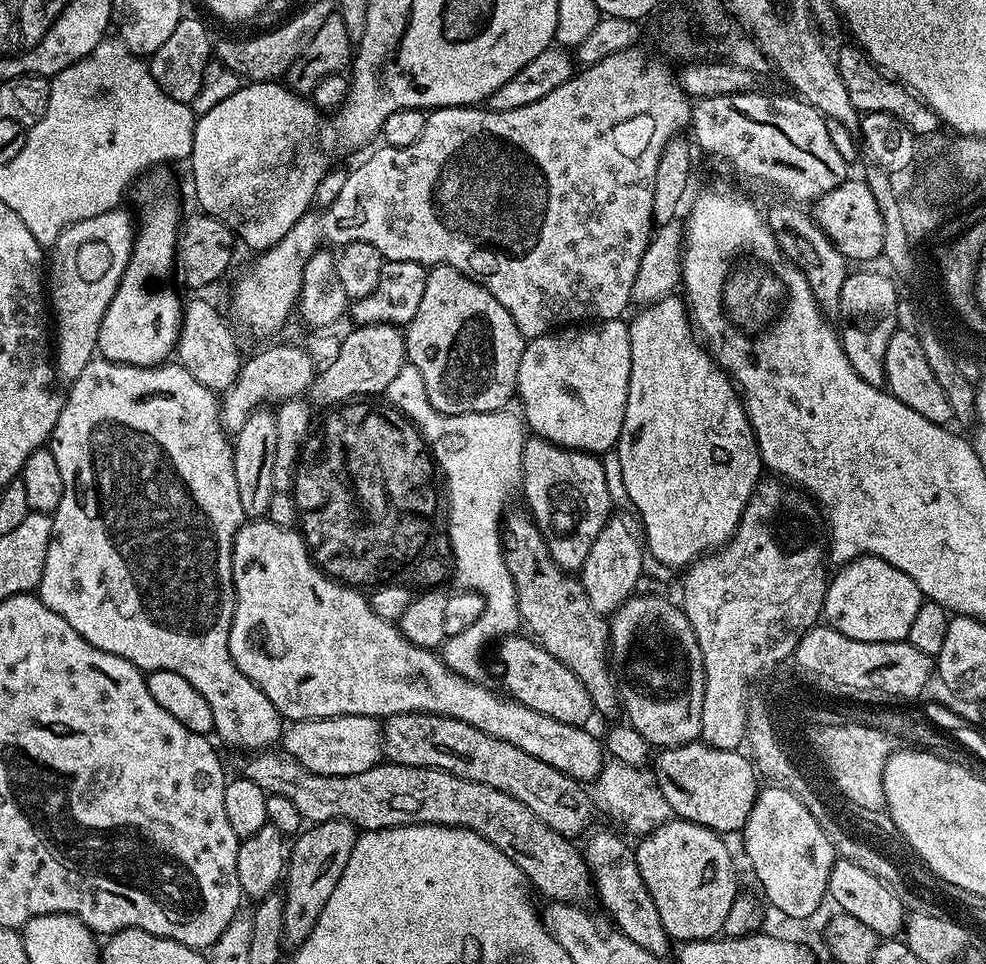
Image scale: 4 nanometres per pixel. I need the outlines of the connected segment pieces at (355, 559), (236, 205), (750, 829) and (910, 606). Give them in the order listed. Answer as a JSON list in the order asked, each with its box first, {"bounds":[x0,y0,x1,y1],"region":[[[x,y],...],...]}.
[{"bounds":[294,402,434,590],"region":[[[348,402],[329,411],[332,413],[324,425],[304,441],[294,473],[298,528],[312,559],[331,579],[360,590],[394,581],[392,572],[420,548],[428,515],[432,513],[432,484],[428,484],[428,476],[434,471],[433,457],[419,428],[391,406],[371,408],[368,404],[371,403]]]},{"bounds":[190,82,330,254],"region":[[[280,82],[245,83],[214,110],[206,110],[196,121],[190,157],[199,211],[224,223],[240,244],[253,248],[256,254],[286,238],[294,222],[313,207],[318,184],[330,169],[320,145],[320,117],[320,108],[311,99],[296,95]]]},{"bounds":[742,786,837,920],"region":[[[783,786],[761,787],[752,803],[750,818],[742,830],[748,864],[764,891],[763,899],[773,904],[784,916],[804,920],[820,908],[828,896],[830,870],[836,864],[837,845],[824,831],[817,813]]]},{"bounds":[823,556,922,642],"region":[[[860,556],[857,560],[835,569],[836,577],[833,575],[828,582],[828,589],[824,595],[823,619],[827,627],[838,630],[838,634],[846,634],[846,638],[858,642],[898,642],[907,640],[910,634],[910,626],[918,615],[918,606],[922,597],[914,578],[910,574],[902,574],[890,562],[886,562],[880,556]]]}]

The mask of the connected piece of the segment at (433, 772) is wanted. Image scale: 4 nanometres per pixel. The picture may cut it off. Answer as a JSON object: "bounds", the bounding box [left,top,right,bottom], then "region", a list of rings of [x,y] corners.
{"bounds":[245,750,594,903],"region":[[[262,750],[255,753],[252,757],[248,758],[249,762],[246,766],[245,777],[254,782],[260,789],[262,789],[267,795],[282,796],[286,798],[297,810],[297,812],[306,820],[307,823],[320,823],[322,821],[332,820],[346,820],[355,824],[359,829],[363,831],[376,831],[380,828],[399,827],[402,824],[440,824],[448,827],[460,827],[468,828],[472,832],[478,833],[480,836],[486,838],[490,843],[495,846],[496,849],[502,850],[504,854],[511,861],[514,862],[520,870],[522,870],[525,879],[529,882],[529,885],[536,891],[536,889],[549,901],[560,900],[568,903],[575,903],[577,900],[584,902],[588,896],[592,896],[594,892],[594,885],[591,880],[591,872],[588,869],[588,864],[584,860],[584,855],[581,849],[575,844],[569,837],[564,837],[554,831],[552,827],[547,826],[528,806],[522,805],[522,802],[518,802],[512,795],[506,794],[504,791],[498,790],[496,787],[486,786],[484,783],[476,783],[473,780],[458,778],[452,772],[440,771],[437,768],[426,767],[410,767],[396,764],[392,761],[386,760],[376,764],[374,767],[370,767],[369,770],[364,770],[359,774],[348,775],[316,775],[313,772],[306,770],[302,767],[297,759],[294,758],[289,752],[283,750]]]}

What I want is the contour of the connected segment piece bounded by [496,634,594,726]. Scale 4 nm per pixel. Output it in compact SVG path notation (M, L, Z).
M520 635L505 636L498 644L500 649L496 652L496 660L500 663L503 691L522 706L538 710L538 714L546 714L558 722L587 725L587 720L594 716L594 709L590 694L586 686L582 686L578 674L562 666L562 662L558 662L558 658L554 658L554 654L550 654L541 644L527 635Z

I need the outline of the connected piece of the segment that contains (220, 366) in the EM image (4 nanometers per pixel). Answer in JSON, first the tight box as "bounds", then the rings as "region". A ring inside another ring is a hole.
{"bounds":[175,300,242,394],"region":[[[192,300],[189,304],[187,301],[183,305],[175,359],[181,368],[185,368],[194,378],[198,378],[202,386],[217,394],[225,392],[236,381],[242,363],[240,348],[232,337],[233,325],[229,324],[224,321],[223,314],[208,300]]]}

